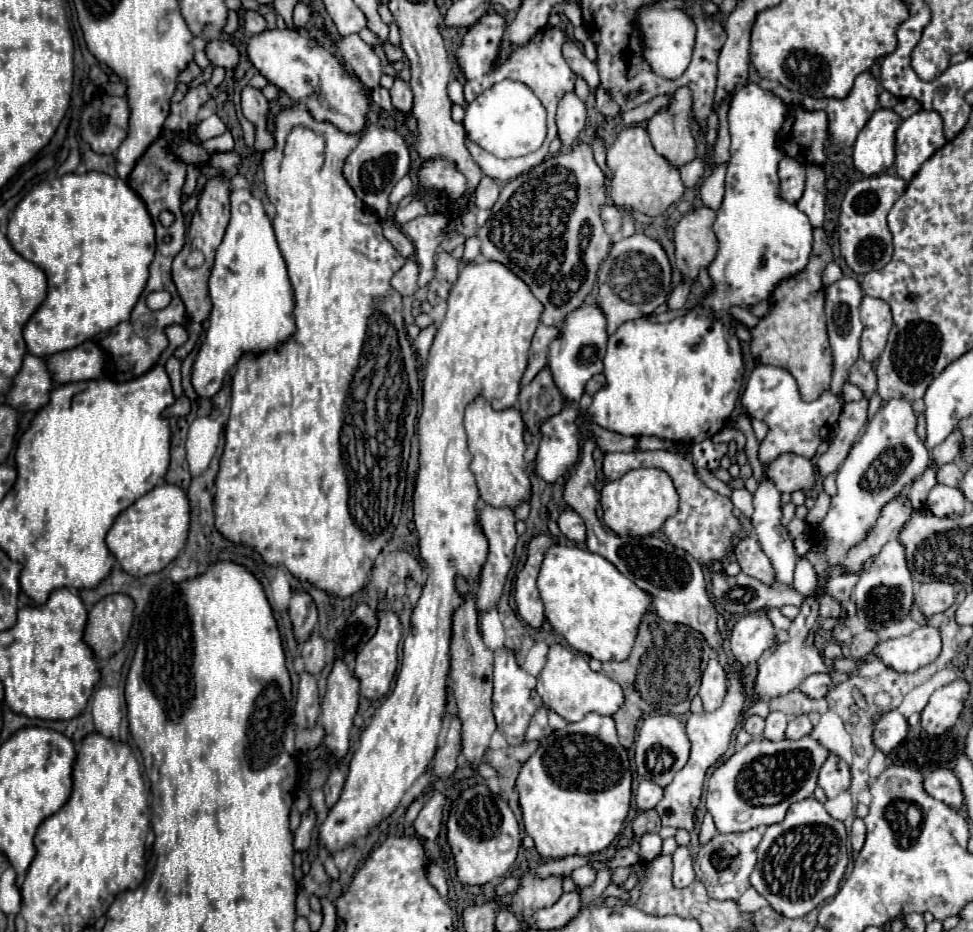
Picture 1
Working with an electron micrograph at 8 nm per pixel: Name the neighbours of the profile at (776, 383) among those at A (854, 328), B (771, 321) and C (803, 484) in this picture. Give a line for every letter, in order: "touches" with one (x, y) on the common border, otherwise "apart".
A: touches (835, 392)
B: touches (796, 382)
C: touches (789, 453)

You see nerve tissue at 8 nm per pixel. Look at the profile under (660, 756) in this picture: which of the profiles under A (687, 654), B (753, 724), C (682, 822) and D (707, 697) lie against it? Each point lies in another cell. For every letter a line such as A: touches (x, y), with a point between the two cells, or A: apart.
A: touches (664, 713)
B: apart
C: touches (688, 755)
D: apart

